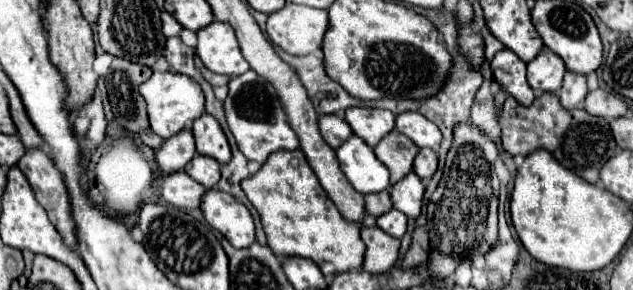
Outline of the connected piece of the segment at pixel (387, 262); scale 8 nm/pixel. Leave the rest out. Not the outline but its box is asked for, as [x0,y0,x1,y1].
[362,226,400,274]

